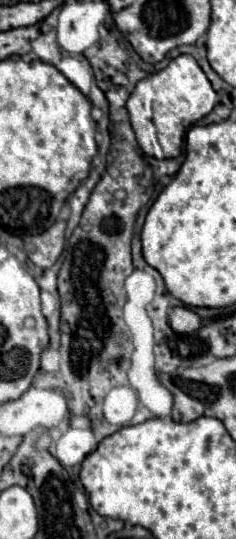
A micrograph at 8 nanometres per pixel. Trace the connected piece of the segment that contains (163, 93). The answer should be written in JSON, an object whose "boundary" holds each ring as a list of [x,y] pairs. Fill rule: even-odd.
{"boundary":[[[181,54],[171,64],[141,80],[127,100],[130,123],[135,130],[141,150],[156,159],[176,158],[181,154],[181,146],[187,130],[207,116],[217,104],[217,92],[199,68],[193,56]],[[159,138],[159,142],[157,142]],[[161,144],[161,146],[159,146]]]}

